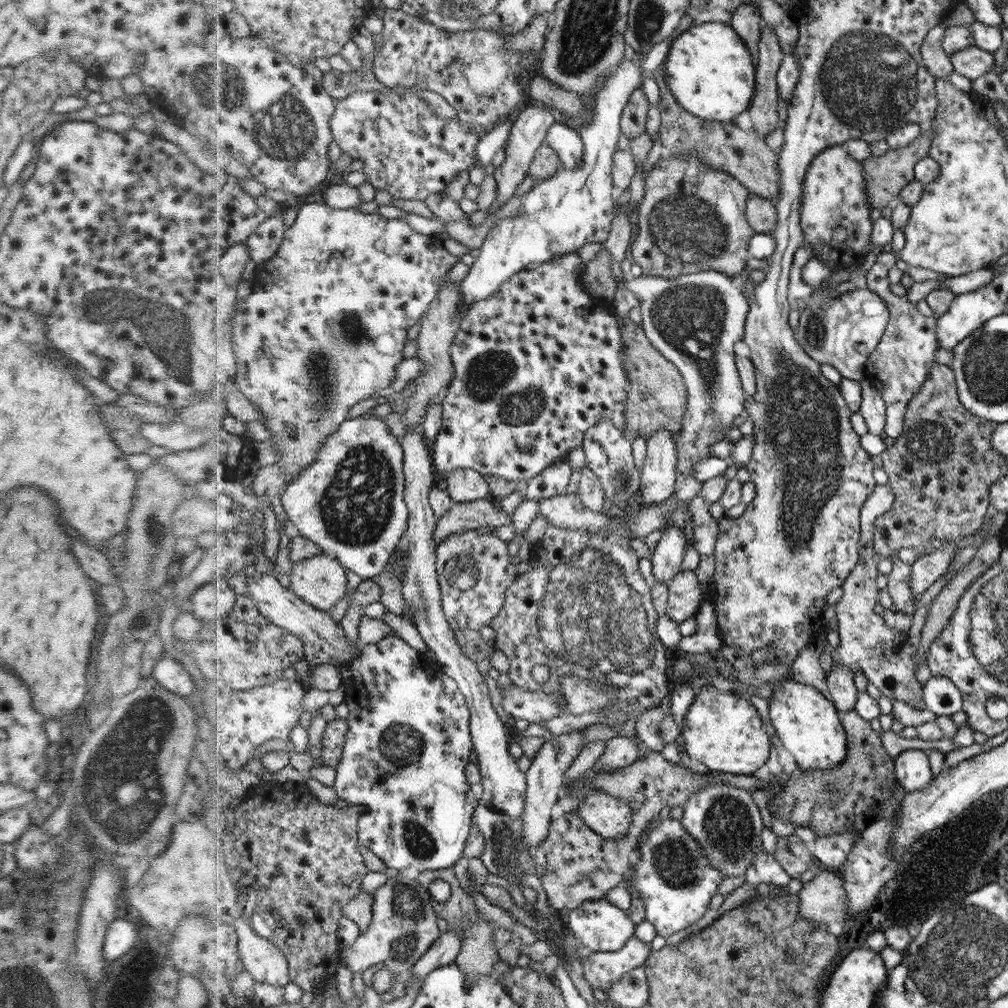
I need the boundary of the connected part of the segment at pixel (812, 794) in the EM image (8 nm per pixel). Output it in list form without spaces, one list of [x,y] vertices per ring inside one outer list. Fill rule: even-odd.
[[[855,709],[843,712],[841,721],[845,727],[848,742],[846,760],[842,765],[828,770],[802,769],[800,776],[792,775],[783,781],[777,777],[776,782],[780,780],[780,788],[776,788],[772,783],[766,788],[772,790],[772,794],[774,794],[769,800],[770,812],[779,814],[784,820],[790,820],[796,827],[809,826],[815,832],[816,838],[842,834],[847,830],[859,832],[859,838],[859,835],[881,814],[880,806],[891,795],[891,788],[893,788],[896,779],[895,759],[886,753],[882,747],[881,734],[870,727],[870,722],[864,720]]]

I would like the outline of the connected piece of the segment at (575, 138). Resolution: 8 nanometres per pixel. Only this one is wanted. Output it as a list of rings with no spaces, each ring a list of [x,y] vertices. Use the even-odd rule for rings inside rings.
[[[555,122],[549,129],[545,140],[544,144],[548,144],[558,153],[563,167],[574,170],[581,166],[584,156],[584,143],[574,129],[568,125]]]

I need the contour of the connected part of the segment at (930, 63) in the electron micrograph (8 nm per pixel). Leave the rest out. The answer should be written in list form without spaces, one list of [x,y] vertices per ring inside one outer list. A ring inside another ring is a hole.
[[[935,26],[927,34],[922,46],[922,56],[926,61],[926,66],[936,78],[949,77],[953,72],[953,65],[949,56],[942,50],[942,39],[946,28]]]

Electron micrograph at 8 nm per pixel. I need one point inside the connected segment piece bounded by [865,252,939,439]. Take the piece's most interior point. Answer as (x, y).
(898, 367)

